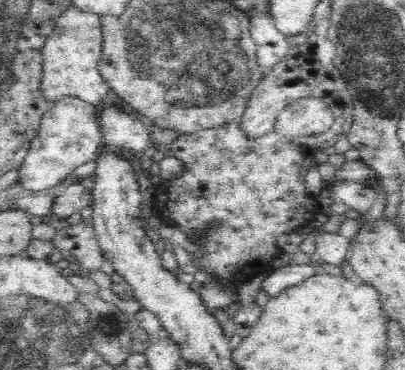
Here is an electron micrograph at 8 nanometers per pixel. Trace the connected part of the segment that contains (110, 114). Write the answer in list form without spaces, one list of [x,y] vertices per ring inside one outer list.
[[[115,104],[101,110],[99,130],[104,146],[116,146],[119,150],[127,150],[129,155],[157,144],[152,142],[149,127],[141,123],[138,116],[127,114]]]

